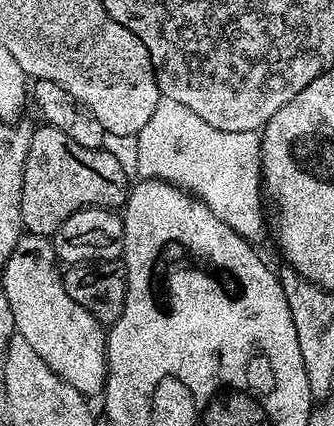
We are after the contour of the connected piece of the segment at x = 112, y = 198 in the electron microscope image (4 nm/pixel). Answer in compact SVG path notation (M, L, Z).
M45 124L39 125L35 129L32 136L32 144L28 148L28 160L24 164L24 176L22 177L22 225L29 233L40 234L43 236L52 236L60 228L60 224L64 224L64 220L68 220L68 216L72 216L77 210L85 210L87 206L98 206L101 210L114 210L115 208L125 207L126 196L128 193L128 181L126 182L126 170L122 167L122 162L114 154L109 154L109 149L103 148L93 150L92 148L84 148L80 144L76 144L76 140L72 140L72 136L64 136L64 132L60 132L60 128L52 128Z

